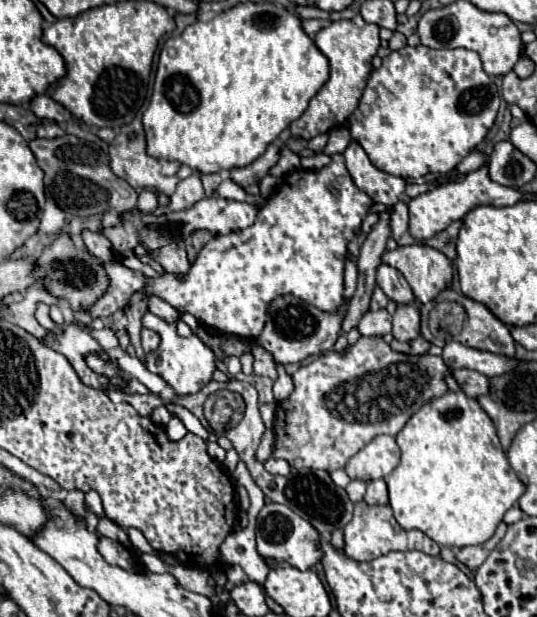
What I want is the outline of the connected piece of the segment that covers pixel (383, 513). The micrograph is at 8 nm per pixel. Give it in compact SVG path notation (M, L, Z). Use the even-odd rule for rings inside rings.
M358 501L356 509L354 509L354 519L346 525L344 529L344 553L356 561L372 561L384 553L390 551L424 551L428 555L438 555L440 547L436 541L432 541L426 533L418 531L418 529L402 529L394 515L392 515L392 507L390 505L368 505L366 501Z

